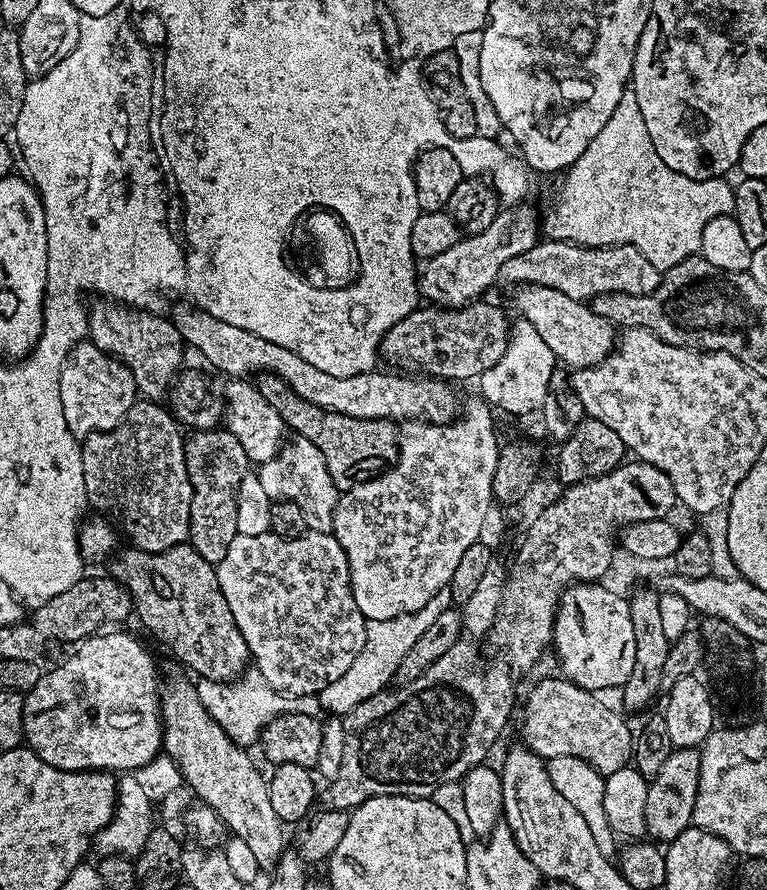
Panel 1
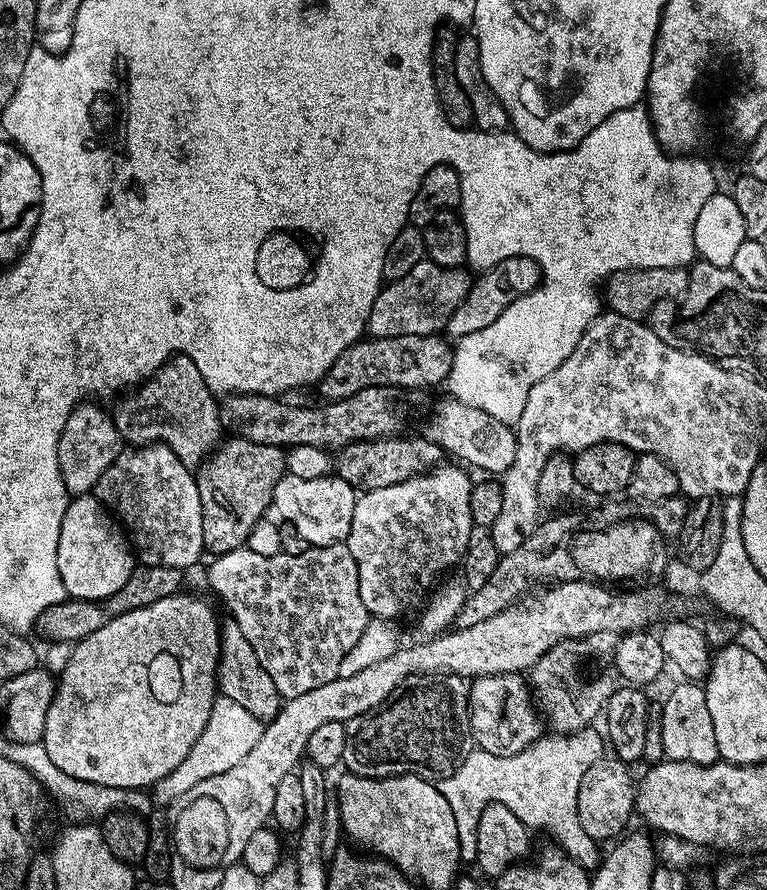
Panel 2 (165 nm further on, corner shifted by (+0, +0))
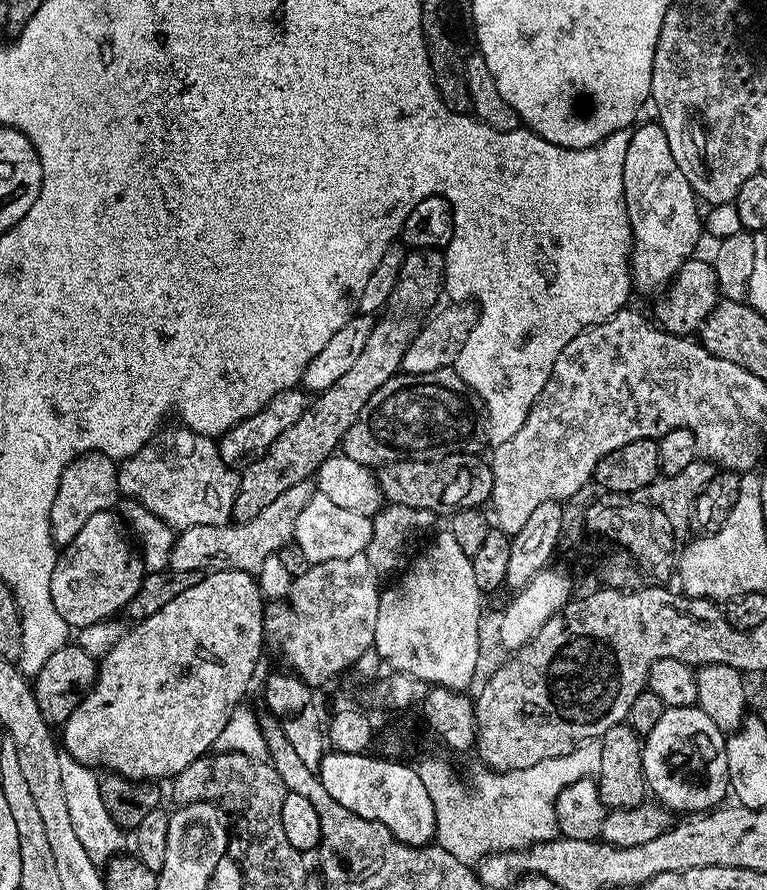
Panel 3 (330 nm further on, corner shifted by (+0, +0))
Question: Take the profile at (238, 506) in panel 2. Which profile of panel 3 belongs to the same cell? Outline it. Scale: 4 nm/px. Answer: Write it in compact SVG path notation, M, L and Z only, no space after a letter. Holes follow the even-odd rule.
M434 248L405 251L400 281L388 299L388 317L373 323L370 338L366 340L366 346L362 354L358 354L354 366L350 366L349 372L342 374L334 386L319 393L309 403L302 418L290 426L290 430L278 434L276 441L264 451L263 458L251 461L239 473L240 493L234 498L232 507L236 524L245 524L250 522L250 518L258 518L259 512L266 510L274 498L286 494L290 486L298 486L298 482L315 477L324 459L343 445L346 430L354 426L358 414L362 414L362 406L370 402L370 394L374 394L378 386L401 371L400 363L410 342L420 332L422 317L437 307L436 299L443 288L446 288L443 251Z

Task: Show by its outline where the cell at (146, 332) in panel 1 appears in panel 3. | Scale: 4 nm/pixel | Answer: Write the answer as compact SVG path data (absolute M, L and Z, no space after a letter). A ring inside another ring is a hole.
M176 426L168 440L168 456L144 455L130 456L117 467L116 477L121 497L144 504L146 510L152 511L173 530L183 530L190 526L218 526L233 519L232 507L234 498L240 493L240 477L220 456L220 445L213 437Z

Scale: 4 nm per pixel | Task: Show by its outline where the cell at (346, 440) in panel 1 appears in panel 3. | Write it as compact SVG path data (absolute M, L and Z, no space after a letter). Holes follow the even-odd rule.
M455 452L440 460L395 460L379 465L376 481L388 504L414 506L440 514L443 508L479 509L492 499L492 466L470 452Z

